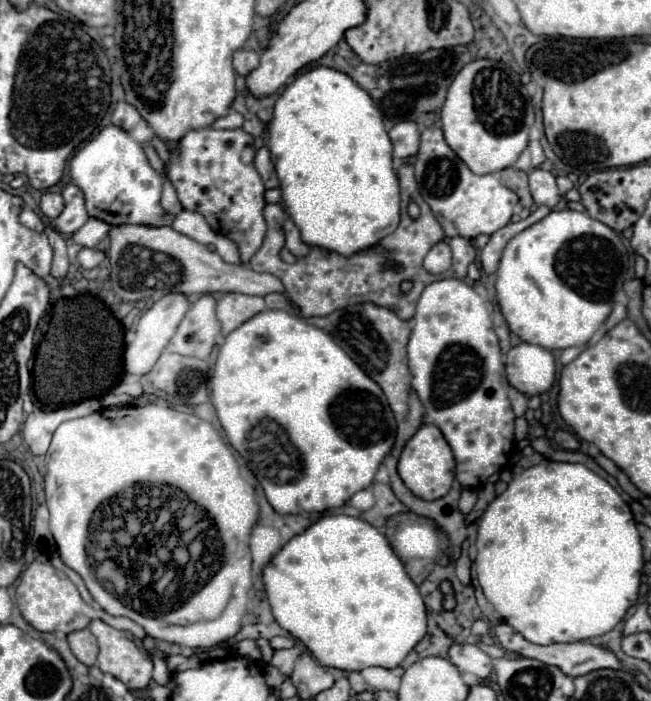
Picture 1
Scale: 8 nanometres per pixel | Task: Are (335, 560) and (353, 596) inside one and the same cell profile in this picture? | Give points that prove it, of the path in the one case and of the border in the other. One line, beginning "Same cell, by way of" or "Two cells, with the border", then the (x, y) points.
Same cell, by way of (346, 578)

